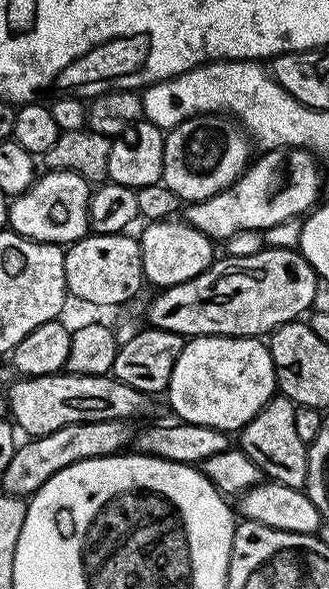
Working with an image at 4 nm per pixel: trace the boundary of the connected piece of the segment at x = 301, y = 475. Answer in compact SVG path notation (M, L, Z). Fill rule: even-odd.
M280 395L273 396L261 408L259 415L255 415L255 419L251 419L239 431L239 437L241 437L239 447L270 482L304 490L307 483L309 451L307 442L299 439L297 428L295 428L297 410L298 406L294 405L291 399Z

